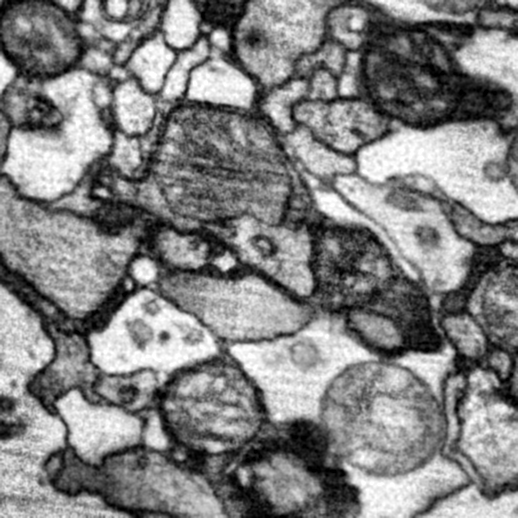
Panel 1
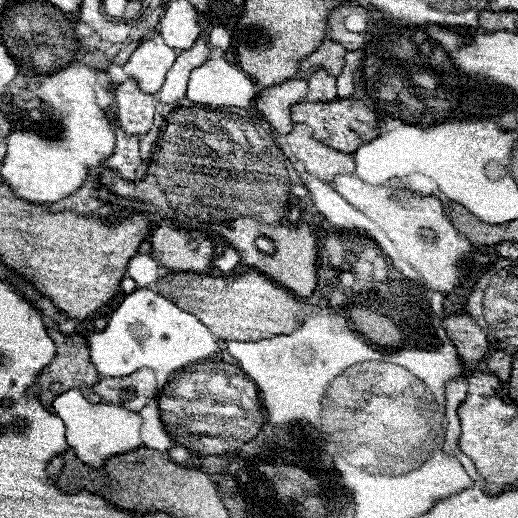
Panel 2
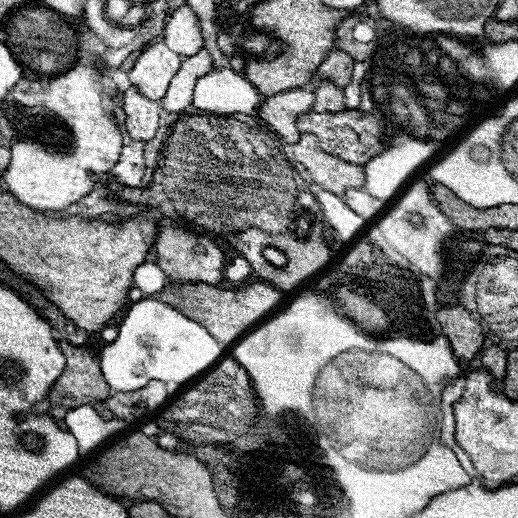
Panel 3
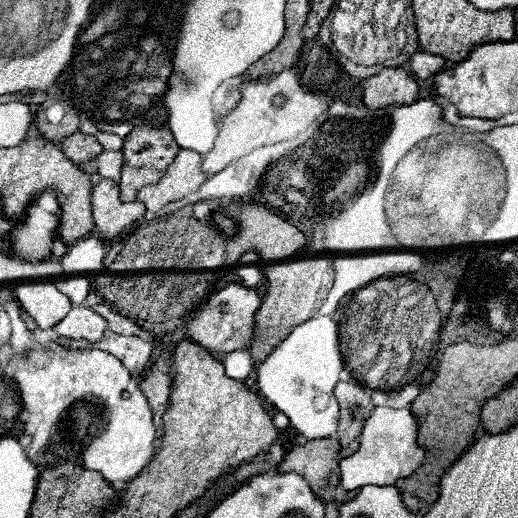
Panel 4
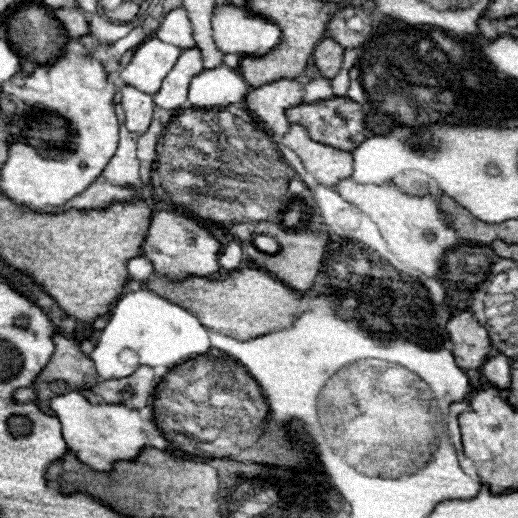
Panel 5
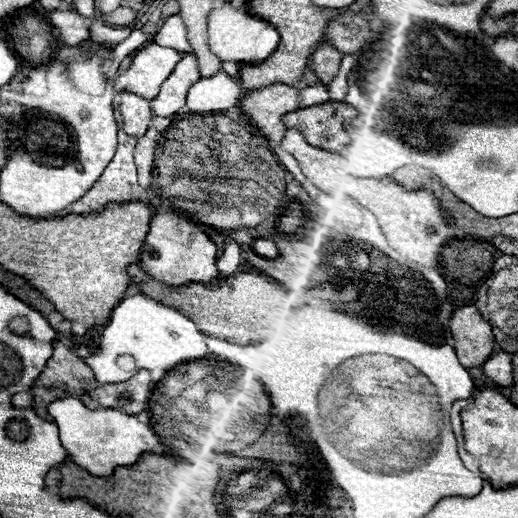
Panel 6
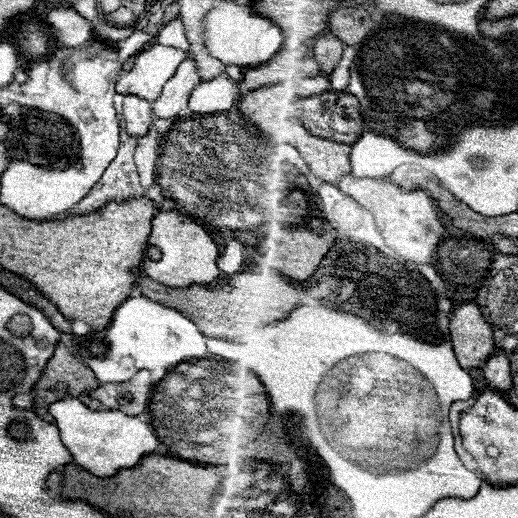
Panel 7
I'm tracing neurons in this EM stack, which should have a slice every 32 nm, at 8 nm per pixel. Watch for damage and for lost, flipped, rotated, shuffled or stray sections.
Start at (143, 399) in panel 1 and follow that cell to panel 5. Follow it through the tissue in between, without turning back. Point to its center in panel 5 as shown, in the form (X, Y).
(135, 392)

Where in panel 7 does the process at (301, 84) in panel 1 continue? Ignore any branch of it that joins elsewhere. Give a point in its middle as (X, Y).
(267, 107)

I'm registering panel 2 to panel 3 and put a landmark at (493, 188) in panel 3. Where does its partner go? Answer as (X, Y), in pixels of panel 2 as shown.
(506, 204)

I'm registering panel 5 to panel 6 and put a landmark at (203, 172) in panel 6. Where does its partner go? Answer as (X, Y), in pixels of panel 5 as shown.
(205, 167)

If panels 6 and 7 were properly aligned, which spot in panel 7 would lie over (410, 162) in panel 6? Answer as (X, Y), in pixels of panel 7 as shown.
(409, 162)

